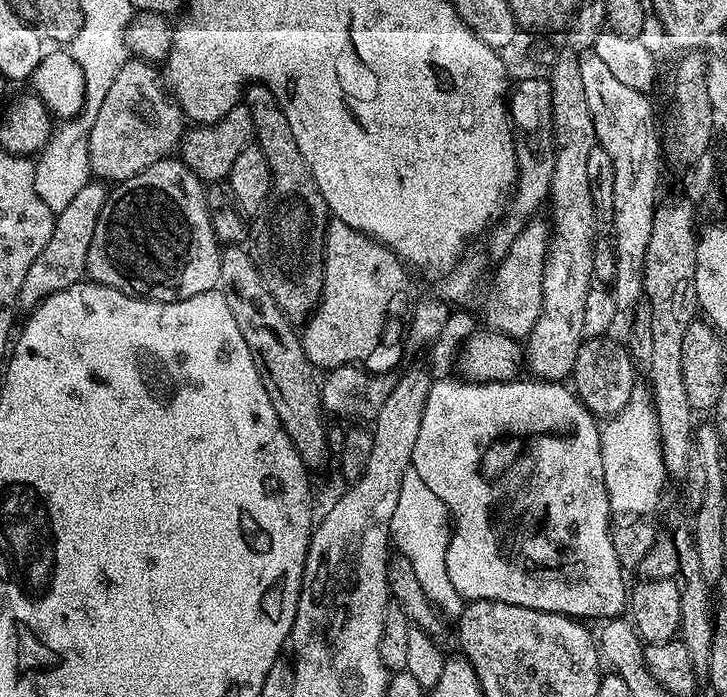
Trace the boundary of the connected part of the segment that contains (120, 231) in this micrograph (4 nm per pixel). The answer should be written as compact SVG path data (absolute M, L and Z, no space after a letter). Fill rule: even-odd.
M165 158L154 162L134 178L117 183L115 188L96 224L91 242L86 269L87 279L91 283L158 302L194 298L194 294L211 292L219 285L222 244L216 239L216 231L212 228L206 184L188 169L183 159Z

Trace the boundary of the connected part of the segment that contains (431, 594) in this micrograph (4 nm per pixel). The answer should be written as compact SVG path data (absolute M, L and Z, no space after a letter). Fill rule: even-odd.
M408 468L402 478L398 503L391 519L389 537L399 553L408 557L414 567L414 574L421 583L422 590L447 619L459 619L464 610L465 600L454 588L445 564L445 552L451 540L452 516L448 507L430 486L418 475L418 470Z

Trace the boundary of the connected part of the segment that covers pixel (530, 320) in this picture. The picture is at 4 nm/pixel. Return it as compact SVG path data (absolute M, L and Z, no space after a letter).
M540 218L529 220L518 238L514 238L510 250L499 261L500 269L497 270L496 281L492 284L492 293L484 304L483 323L487 327L517 338L526 338L534 330L534 322L538 322L544 302L542 276L544 260L548 256L549 239L549 225L545 221L543 224Z

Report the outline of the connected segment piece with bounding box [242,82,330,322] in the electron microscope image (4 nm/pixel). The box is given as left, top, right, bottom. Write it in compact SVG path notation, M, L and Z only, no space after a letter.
M252 82L244 89L242 102L254 118L255 143L266 154L272 170L272 195L263 209L264 217L253 232L251 229L250 251L274 302L290 321L304 322L315 312L324 292L324 235L330 213L310 166L306 166L306 158L302 158L302 150L298 150L298 138L290 130L290 121L278 106L278 98L266 85Z

